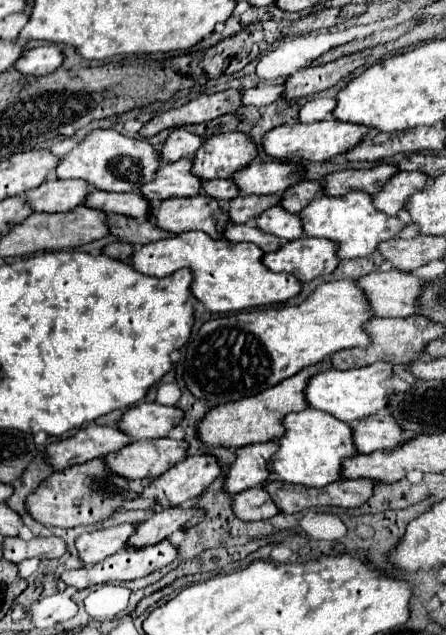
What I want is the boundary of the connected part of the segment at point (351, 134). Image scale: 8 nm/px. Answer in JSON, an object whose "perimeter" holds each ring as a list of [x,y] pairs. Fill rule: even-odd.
{"perimeter":[[[334,118],[330,120],[322,120],[322,122],[312,122],[312,124],[284,124],[278,126],[274,130],[270,130],[264,136],[264,150],[270,156],[276,158],[304,158],[304,160],[334,160],[338,154],[346,154],[348,150],[352,150],[358,142],[364,140],[364,136],[368,136],[372,130],[366,130],[366,126],[350,126],[350,122],[334,122]]]}

